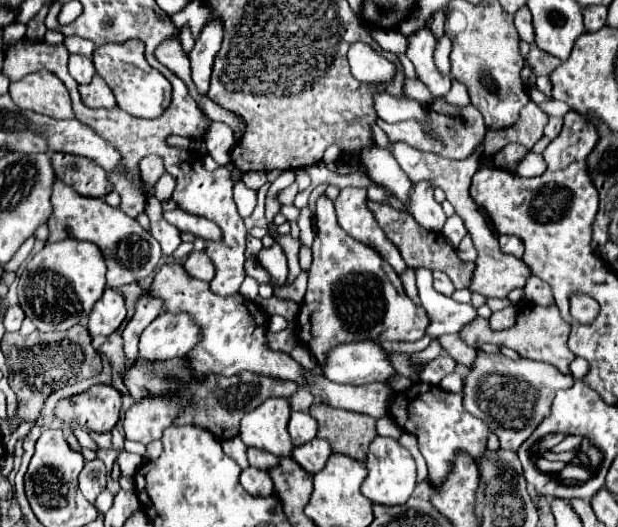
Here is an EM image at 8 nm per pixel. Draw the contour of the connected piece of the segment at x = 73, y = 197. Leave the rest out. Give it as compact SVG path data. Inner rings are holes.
M59 179L53 185L53 215L49 219L49 243L61 239L83 239L95 243L107 261L107 285L121 287L127 283L137 283L151 275L161 259L161 247L151 231L143 229L133 217L125 215L121 209L115 209L105 203L105 199L83 197L71 187L65 187Z

